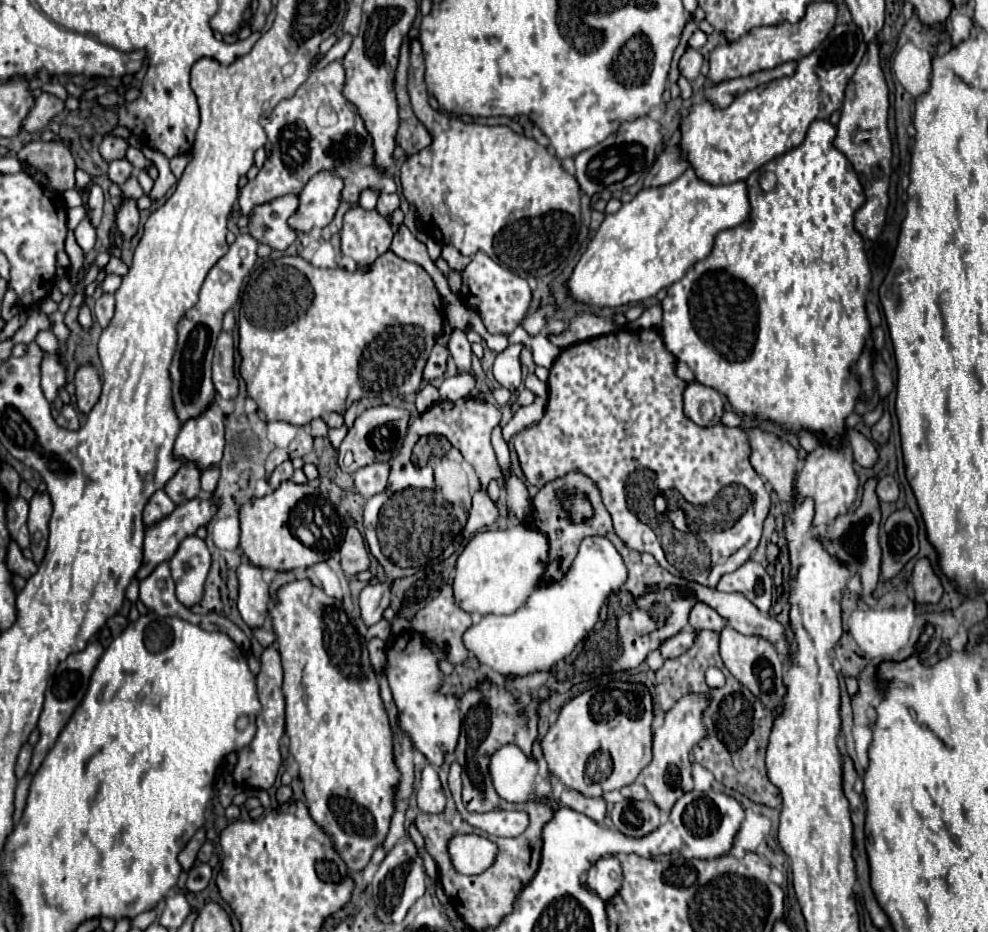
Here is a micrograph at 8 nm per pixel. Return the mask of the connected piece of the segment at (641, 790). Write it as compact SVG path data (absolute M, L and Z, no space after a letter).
M638 781L632 783L632 785L628 785L628 787L624 787L622 793L624 793L624 797L632 797L632 799L646 799L648 797L646 787L642 783L638 783Z

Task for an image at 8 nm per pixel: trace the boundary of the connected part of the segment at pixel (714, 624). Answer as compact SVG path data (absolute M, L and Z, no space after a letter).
M696 603L690 611L690 625L692 629L696 631L702 631L702 629L712 629L712 631L722 631L726 627L726 619L720 617L710 605L706 603Z

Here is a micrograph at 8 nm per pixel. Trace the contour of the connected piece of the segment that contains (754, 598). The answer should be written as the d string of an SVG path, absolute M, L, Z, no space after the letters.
M746 561L742 567L738 567L732 573L722 575L720 583L716 585L718 591L738 591L748 601L752 601L764 615L770 609L772 601L772 579L766 573L766 569L756 561Z

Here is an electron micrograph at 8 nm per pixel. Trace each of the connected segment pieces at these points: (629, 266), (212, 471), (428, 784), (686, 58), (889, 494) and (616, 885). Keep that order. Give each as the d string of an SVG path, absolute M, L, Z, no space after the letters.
M688 167L676 181L660 187L642 189L616 213L606 215L596 237L590 241L586 253L578 261L568 281L568 289L578 301L596 307L616 309L630 303L642 303L644 299L654 297L662 287L670 287L670 283L682 279L686 269L690 269L694 263L702 261L710 253L710 247L714 245L714 235L718 235L718 231L742 225L748 215L750 201L744 181L736 181L730 185L710 185L698 179L694 169Z
M218 465L206 467L204 473L202 473L202 479L200 479L200 481L202 481L202 489L204 489L206 493L212 493L212 491L216 489L218 479L220 479L220 467L218 467Z
M432 765L422 769L422 781L418 789L418 809L422 813L442 813L446 807L446 797L438 779L438 773Z
M688 47L688 49L686 49L686 53L680 57L678 69L680 69L680 73L682 73L688 81L694 81L694 79L700 75L702 63L704 63L704 59L702 59L700 51L696 51L696 49Z
M886 475L878 481L876 493L878 493L880 501L896 501L898 499L898 483L894 481L894 477Z
M616 856L602 857L590 867L586 887L598 893L604 901L614 897L622 885L622 867Z

